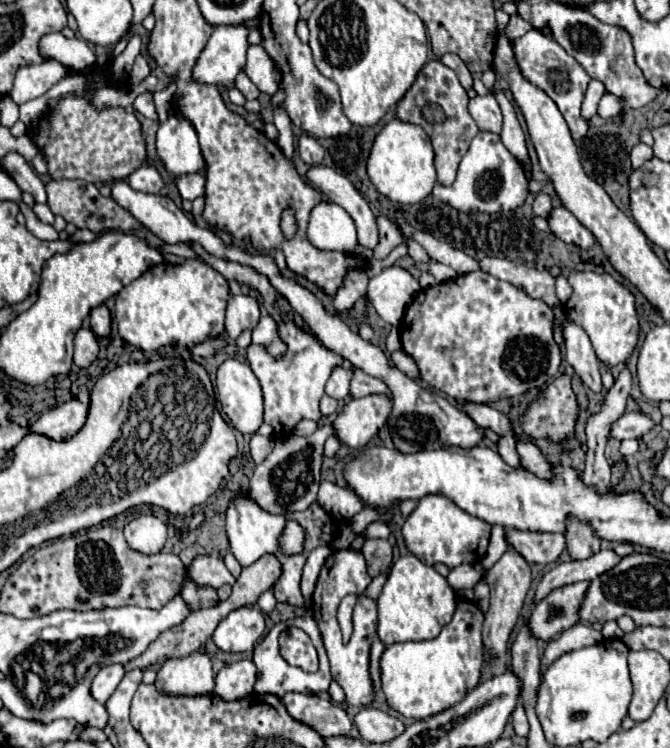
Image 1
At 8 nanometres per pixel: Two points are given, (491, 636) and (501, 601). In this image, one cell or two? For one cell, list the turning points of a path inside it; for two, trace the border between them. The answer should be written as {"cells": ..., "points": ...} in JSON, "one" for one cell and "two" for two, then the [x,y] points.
{"cells":"one","points":[[497,618]]}

